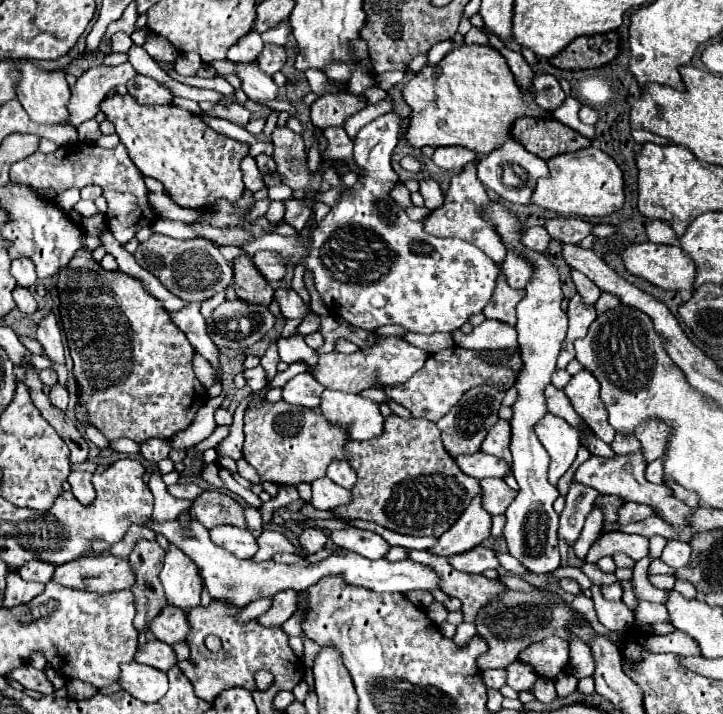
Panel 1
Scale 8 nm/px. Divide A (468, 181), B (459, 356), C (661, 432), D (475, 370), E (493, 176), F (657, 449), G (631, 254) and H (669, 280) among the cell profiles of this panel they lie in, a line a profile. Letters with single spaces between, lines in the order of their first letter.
A
B D
C F
E
G H

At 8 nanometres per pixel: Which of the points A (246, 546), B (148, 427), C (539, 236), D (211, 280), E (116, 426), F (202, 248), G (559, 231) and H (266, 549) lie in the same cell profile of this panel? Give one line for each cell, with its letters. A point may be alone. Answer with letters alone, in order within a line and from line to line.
A
B E
C
D F
G
H

